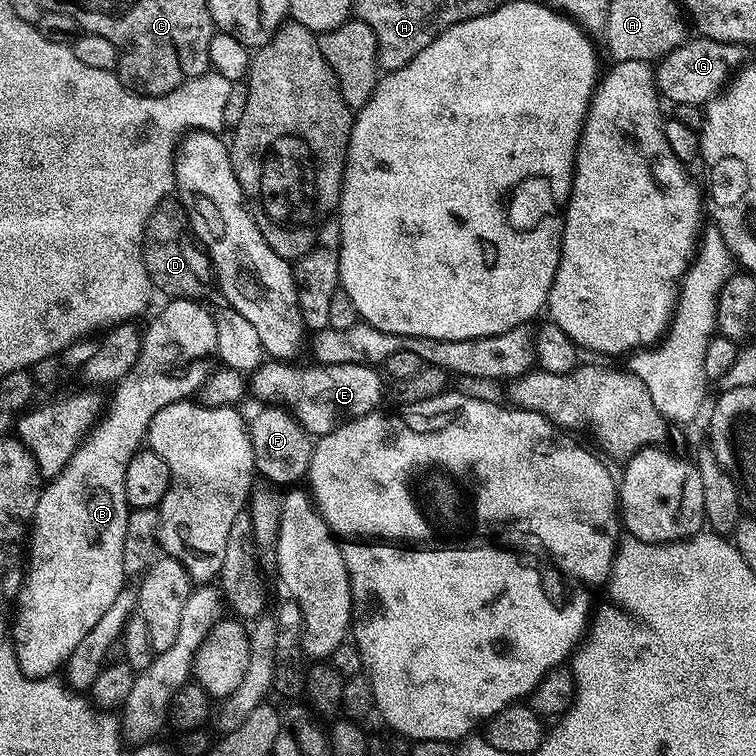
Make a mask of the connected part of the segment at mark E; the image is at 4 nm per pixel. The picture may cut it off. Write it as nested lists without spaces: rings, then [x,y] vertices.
[[[269,359],[260,368],[257,368],[255,372],[251,373],[250,392],[253,397],[256,395],[258,399],[264,400],[260,402],[275,402],[277,405],[287,408],[292,413],[292,417],[313,438],[319,438],[328,432],[333,432],[344,421],[357,420],[366,414],[377,411],[381,407],[380,399],[384,396],[386,380],[371,364],[343,364],[342,366],[325,364],[323,366],[311,366],[312,368],[306,368],[303,371],[292,367],[296,366]]]

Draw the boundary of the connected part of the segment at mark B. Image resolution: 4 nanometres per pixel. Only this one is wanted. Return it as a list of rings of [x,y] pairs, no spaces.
[[[172,298],[167,303],[168,305],[149,322],[148,329],[146,327],[143,329],[142,350],[138,354],[138,362],[134,362],[132,369],[115,385],[116,394],[112,400],[110,398],[110,407],[107,409],[102,423],[95,429],[94,435],[87,442],[80,445],[80,448],[72,455],[70,462],[64,467],[63,471],[47,483],[47,486],[41,491],[38,498],[36,513],[32,515],[30,535],[26,541],[24,582],[20,586],[20,593],[16,596],[14,615],[10,620],[10,636],[14,641],[18,666],[22,670],[22,674],[29,676],[31,680],[55,677],[59,673],[56,671],[59,668],[61,671],[67,665],[68,655],[72,653],[74,646],[78,646],[78,642],[82,642],[82,638],[86,638],[86,634],[90,634],[90,629],[98,623],[98,618],[102,618],[102,614],[106,614],[106,610],[110,610],[110,606],[114,606],[114,598],[118,598],[120,591],[126,587],[126,580],[124,580],[126,579],[126,573],[124,563],[122,562],[122,546],[126,542],[126,522],[128,521],[130,511],[126,502],[126,466],[130,462],[132,455],[145,443],[148,427],[154,418],[154,414],[158,414],[158,410],[162,410],[174,402],[195,397],[200,389],[204,387],[206,381],[208,381],[208,375],[214,371],[214,364],[204,359],[208,355],[211,357],[216,351],[216,316],[209,315],[207,310],[203,308],[205,305],[195,300]]]

